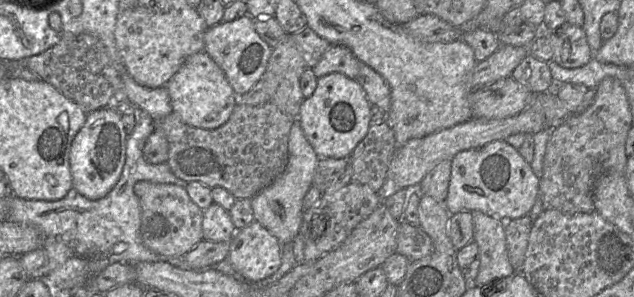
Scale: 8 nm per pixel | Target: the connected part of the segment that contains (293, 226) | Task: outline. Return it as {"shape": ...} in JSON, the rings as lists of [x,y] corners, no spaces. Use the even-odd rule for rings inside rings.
{"shape":[[[294,119],[288,140],[288,162],[283,173],[253,198],[254,221],[266,228],[281,244],[292,244],[298,236],[303,216],[303,198],[312,186],[313,172],[319,157],[305,137],[298,119]]]}

